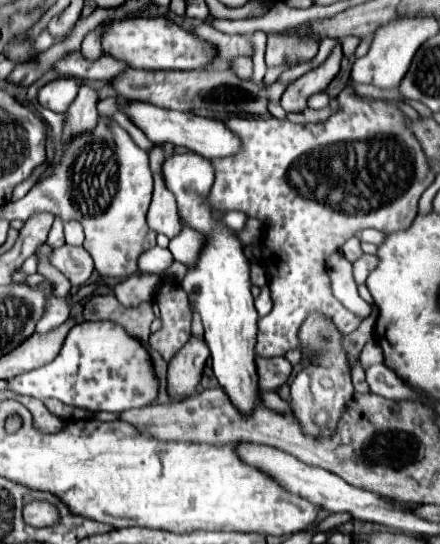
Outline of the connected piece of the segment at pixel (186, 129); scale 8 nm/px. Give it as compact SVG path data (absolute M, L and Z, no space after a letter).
M128 101L124 103L124 113L132 119L134 125L138 125L146 137L152 143L172 143L178 147L186 147L206 159L222 159L222 157L234 157L242 151L242 141L234 131L230 131L222 121L206 119L194 113L182 113L182 111L170 111L170 109L160 109L150 103L138 103L138 101Z

